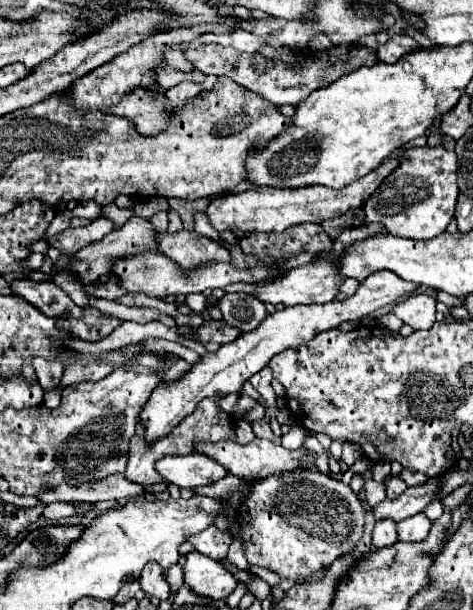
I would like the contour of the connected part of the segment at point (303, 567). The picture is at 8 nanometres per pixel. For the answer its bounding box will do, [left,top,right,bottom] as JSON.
[188,470,364,580]

